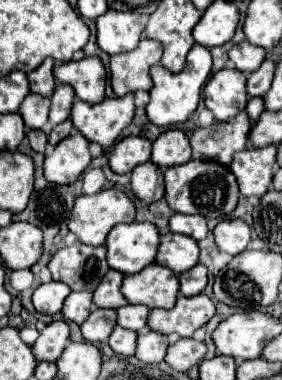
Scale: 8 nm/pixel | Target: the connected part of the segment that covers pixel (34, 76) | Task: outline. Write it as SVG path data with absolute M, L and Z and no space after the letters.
M46 59L36 71L28 73L28 81L30 81L30 91L32 93L38 93L38 95L44 95L44 97L50 97L56 83L54 83L54 75L52 75L52 67L54 67L54 61L52 59Z

